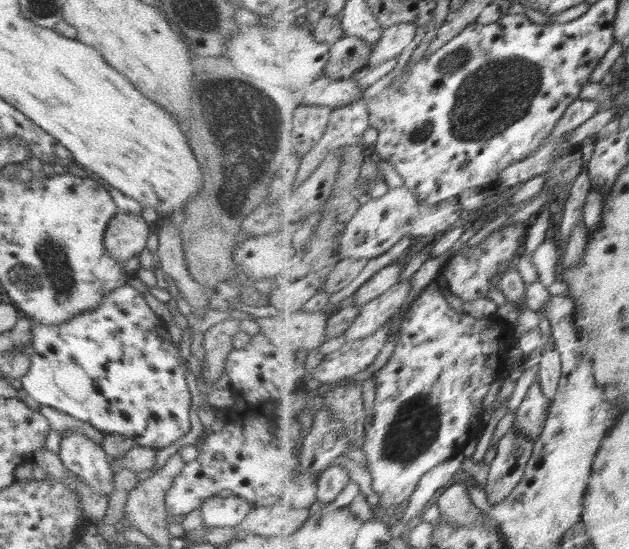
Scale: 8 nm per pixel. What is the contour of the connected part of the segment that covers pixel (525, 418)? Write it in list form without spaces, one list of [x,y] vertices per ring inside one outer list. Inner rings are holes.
[[[539,376],[530,387],[528,396],[517,410],[514,427],[522,429],[531,439],[538,440],[544,432],[548,420],[550,400],[543,393]]]

